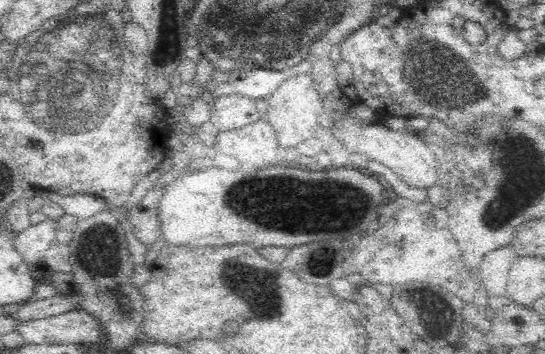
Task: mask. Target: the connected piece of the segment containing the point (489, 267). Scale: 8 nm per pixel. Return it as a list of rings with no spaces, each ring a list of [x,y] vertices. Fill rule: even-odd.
[[[506,246],[489,252],[482,257],[478,272],[480,272],[489,296],[502,295],[508,298],[510,270],[515,258],[518,256],[512,247]]]

